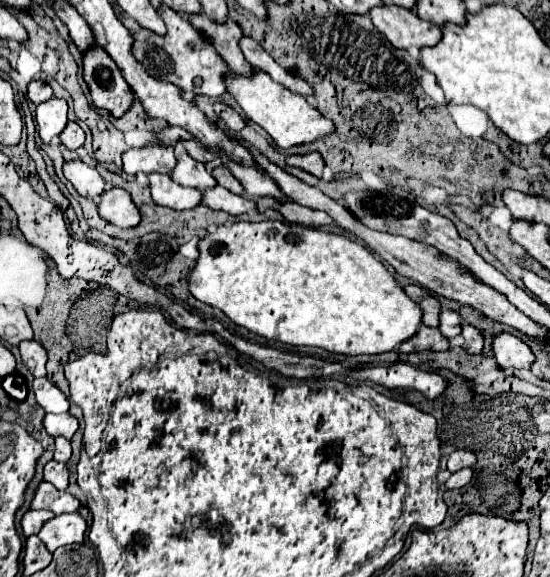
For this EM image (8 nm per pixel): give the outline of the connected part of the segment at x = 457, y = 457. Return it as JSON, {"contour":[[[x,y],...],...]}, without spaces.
{"contour":[[[453,451],[451,455],[449,455],[449,461],[447,461],[447,469],[451,471],[451,473],[455,473],[455,471],[459,471],[459,469],[465,469],[465,467],[473,467],[475,465],[475,453],[471,453],[471,451]]]}

